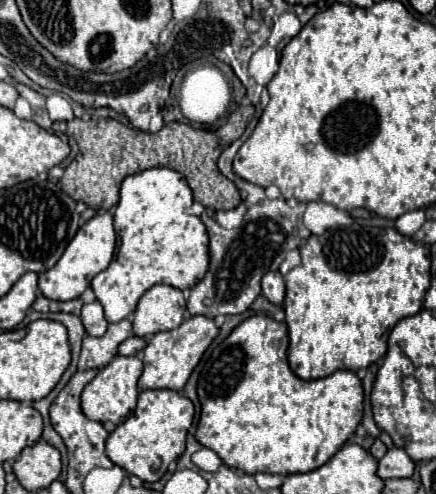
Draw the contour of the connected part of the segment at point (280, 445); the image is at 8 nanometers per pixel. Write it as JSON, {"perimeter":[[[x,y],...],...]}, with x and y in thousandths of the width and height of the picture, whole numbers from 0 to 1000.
{"perimeter":[[[587,636],[546,656],[537,672],[486,713],[463,745],[454,769],[463,838],[450,891],[463,903],[491,911],[528,947],[555,951],[564,960],[683,960],[725,951],[789,903],[830,850],[835,789],[817,753],[775,749],[757,765],[693,769],[661,741],[661,696],[665,684],[651,652]]]}

